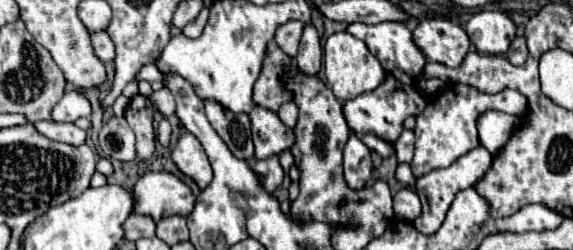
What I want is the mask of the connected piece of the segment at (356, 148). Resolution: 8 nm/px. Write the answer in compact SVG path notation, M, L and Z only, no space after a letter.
M351 133L343 149L343 167L345 181L351 189L361 189L371 177L371 151L355 133Z

